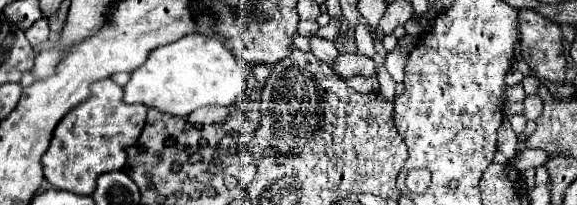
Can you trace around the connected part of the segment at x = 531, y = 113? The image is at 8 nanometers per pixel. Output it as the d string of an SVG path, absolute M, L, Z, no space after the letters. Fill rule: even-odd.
M529 95L525 101L523 101L523 115L525 119L537 119L541 115L543 110L543 101L537 97L537 95Z

